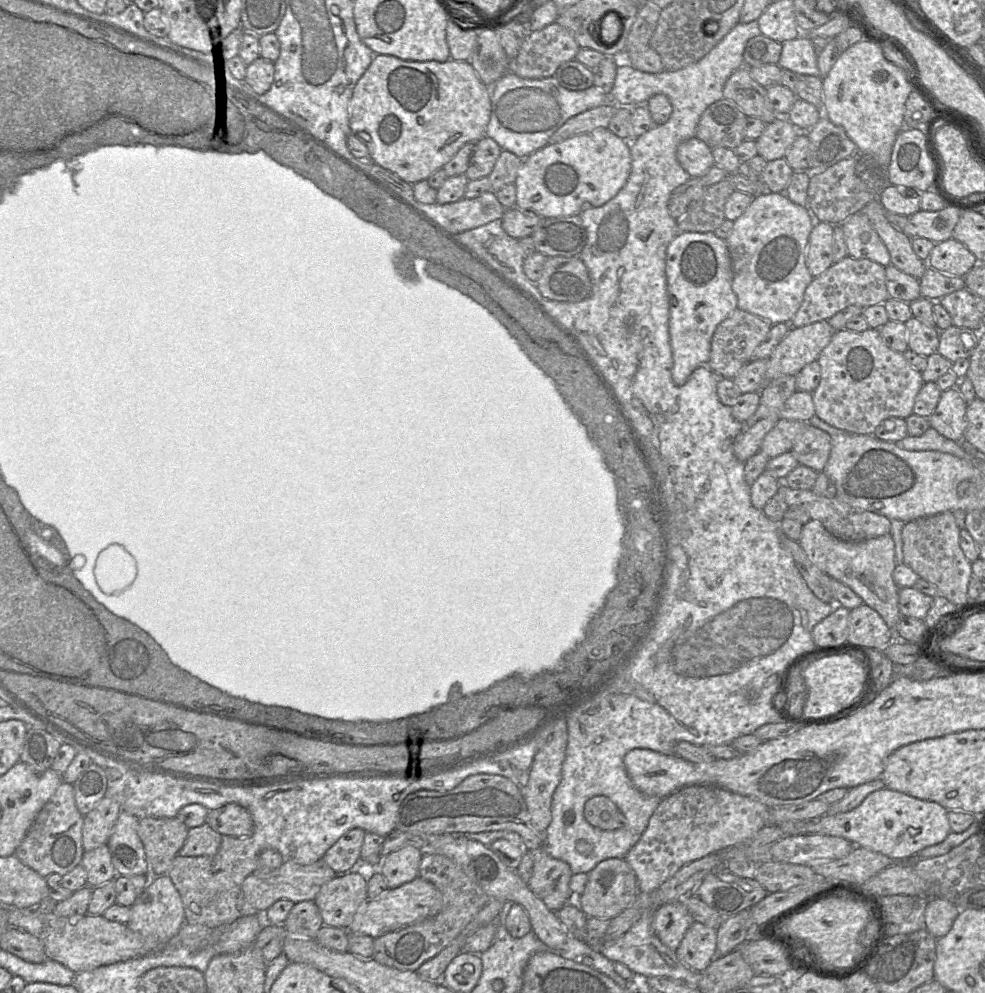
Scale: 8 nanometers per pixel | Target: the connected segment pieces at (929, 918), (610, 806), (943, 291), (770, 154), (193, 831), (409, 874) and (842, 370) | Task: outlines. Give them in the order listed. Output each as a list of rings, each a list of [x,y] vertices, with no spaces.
[[[928,898],[925,909],[926,929],[936,938],[945,936],[960,912],[955,903],[944,898]]]
[[[594,796],[584,805],[584,817],[600,830],[618,830],[626,826],[626,818],[616,804],[606,796]]]
[[[927,264],[927,269],[919,279],[921,297],[932,302],[939,300],[954,291],[965,287],[964,277],[949,275],[938,271]]]
[[[777,117],[766,124],[763,133],[756,140],[758,155],[767,162],[785,158],[799,132],[786,117]]]
[[[207,823],[189,828],[184,845],[178,856],[210,856],[217,853],[222,835],[214,831]]]
[[[404,846],[381,860],[379,871],[388,889],[397,888],[419,876],[419,865],[424,851],[415,846]]]
[[[879,329],[836,331],[829,344],[820,353],[817,362],[821,368],[821,381],[812,392],[815,414],[828,425],[845,433],[874,435],[875,429],[885,419],[908,418],[913,414],[915,398],[924,384],[921,372],[906,361],[903,353],[893,351],[886,345]]]

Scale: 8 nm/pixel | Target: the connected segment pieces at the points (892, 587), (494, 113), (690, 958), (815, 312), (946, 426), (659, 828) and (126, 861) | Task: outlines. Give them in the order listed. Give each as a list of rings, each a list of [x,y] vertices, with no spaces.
[[[811,519],[803,525],[799,544],[808,559],[829,577],[851,588],[863,602],[877,611],[889,629],[895,631],[900,620],[899,587],[894,581],[895,543],[891,534],[862,541],[843,541],[827,531],[821,522]]]
[[[507,71],[490,88],[491,115],[485,135],[502,148],[525,159],[549,144],[551,136],[570,118],[609,104],[610,93],[592,85],[584,90],[568,90],[554,76],[526,79]]]
[[[694,921],[675,952],[682,963],[701,973],[717,956],[716,941],[717,929]]]
[[[846,256],[812,279],[790,326],[799,328],[819,321],[828,321],[847,307],[867,308],[884,304],[888,299],[890,297],[886,287],[885,267],[869,259],[855,259]]]
[[[957,389],[942,391],[938,405],[929,416],[930,427],[952,441],[964,438],[967,402]]]
[[[709,785],[687,786],[662,799],[640,839],[625,856],[625,861],[636,875],[639,892],[656,890],[690,862],[748,842],[769,823],[769,812],[768,806],[754,798]]]
[[[121,811],[107,841],[117,876],[150,876],[149,863],[138,836],[138,821],[134,815]]]

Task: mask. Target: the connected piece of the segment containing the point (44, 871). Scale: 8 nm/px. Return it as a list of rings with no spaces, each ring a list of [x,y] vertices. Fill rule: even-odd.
[[[62,781],[53,796],[37,814],[14,855],[44,878],[52,873],[58,873],[61,876],[67,874],[81,864],[84,853],[83,818],[84,816],[76,807],[73,784]]]

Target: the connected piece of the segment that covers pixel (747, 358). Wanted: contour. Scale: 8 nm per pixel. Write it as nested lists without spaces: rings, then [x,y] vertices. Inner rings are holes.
[[[736,308],[716,328],[712,340],[707,366],[719,377],[733,379],[752,360],[756,348],[766,338],[772,324],[766,320]]]

